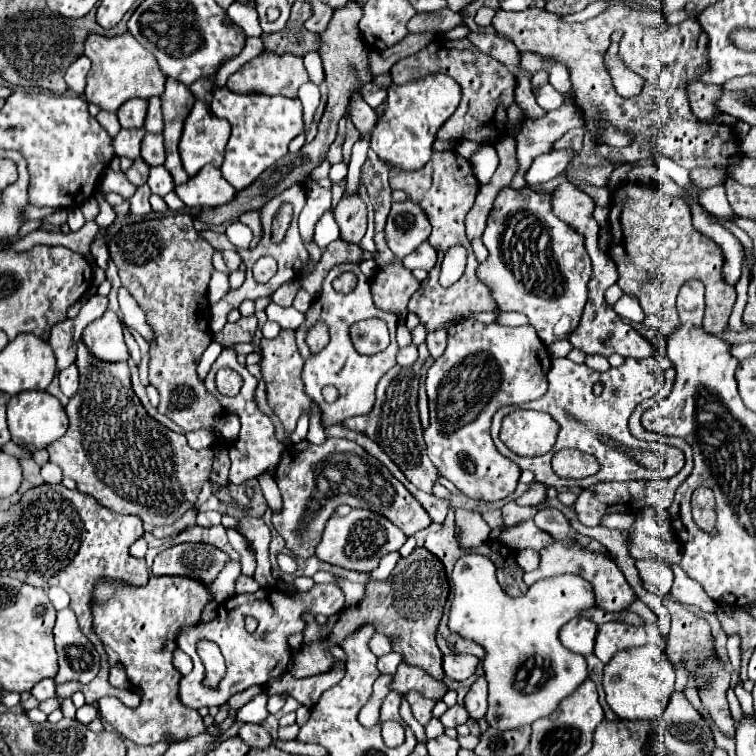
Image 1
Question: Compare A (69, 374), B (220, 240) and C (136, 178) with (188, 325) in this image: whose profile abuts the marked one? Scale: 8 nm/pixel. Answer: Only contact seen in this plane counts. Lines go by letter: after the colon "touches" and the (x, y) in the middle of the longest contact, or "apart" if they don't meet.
A: apart
B: touches (207, 241)
C: apart

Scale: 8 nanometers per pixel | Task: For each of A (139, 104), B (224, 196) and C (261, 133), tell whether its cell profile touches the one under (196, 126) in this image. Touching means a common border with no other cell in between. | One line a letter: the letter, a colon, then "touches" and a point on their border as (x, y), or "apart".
A: apart
B: touches (204, 166)
C: touches (230, 132)

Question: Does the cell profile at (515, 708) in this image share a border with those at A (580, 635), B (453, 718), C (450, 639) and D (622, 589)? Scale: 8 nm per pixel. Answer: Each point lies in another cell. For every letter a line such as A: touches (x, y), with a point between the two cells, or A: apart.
A: touches (562, 643)
B: apart
C: touches (468, 639)
D: touches (577, 575)

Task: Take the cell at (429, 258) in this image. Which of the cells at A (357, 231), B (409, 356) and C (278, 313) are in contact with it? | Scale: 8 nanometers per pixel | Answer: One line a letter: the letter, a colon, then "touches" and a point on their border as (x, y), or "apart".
A: apart
B: apart
C: apart

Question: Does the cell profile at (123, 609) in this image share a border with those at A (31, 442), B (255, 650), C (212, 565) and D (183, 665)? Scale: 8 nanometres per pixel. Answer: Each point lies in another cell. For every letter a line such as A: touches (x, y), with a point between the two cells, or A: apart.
A: apart
B: touches (180, 699)
C: touches (182, 576)
D: touches (173, 662)

